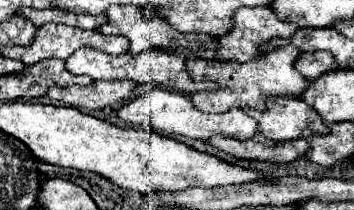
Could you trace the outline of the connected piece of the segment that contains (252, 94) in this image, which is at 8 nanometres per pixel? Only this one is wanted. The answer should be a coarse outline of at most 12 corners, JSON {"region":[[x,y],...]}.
{"region":[[285,45],[249,63],[187,59],[195,109],[265,109],[265,97],[301,97],[307,79]]}

